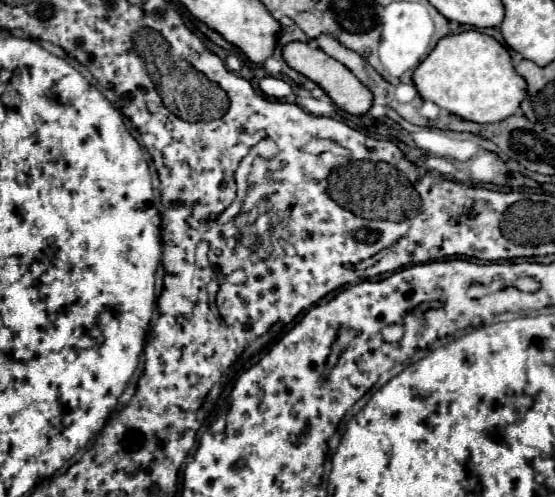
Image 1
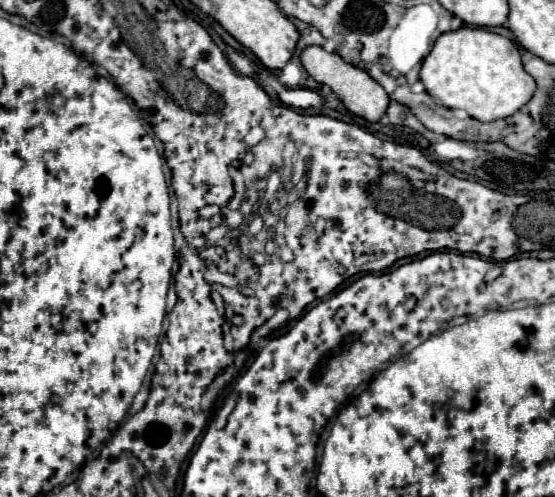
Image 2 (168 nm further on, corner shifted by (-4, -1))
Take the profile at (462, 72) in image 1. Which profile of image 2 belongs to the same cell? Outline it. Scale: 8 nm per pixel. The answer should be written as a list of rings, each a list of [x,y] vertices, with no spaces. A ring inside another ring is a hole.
[[[460,27],[442,33],[422,63],[420,81],[444,107],[464,109],[470,117],[480,121],[496,121],[514,115],[536,91],[536,81],[524,71],[516,43],[476,27]]]

